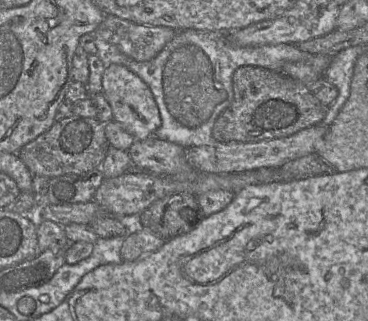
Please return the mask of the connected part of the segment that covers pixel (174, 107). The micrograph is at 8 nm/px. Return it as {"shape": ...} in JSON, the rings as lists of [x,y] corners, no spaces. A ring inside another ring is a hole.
{"shape":[[[188,29],[177,31],[173,39],[150,61],[138,62],[123,54],[115,45],[96,37],[97,55],[104,67],[118,64],[127,67],[139,76],[150,88],[158,106],[161,125],[154,136],[184,148],[214,145],[218,141],[212,135],[212,129],[219,115],[231,104],[234,92],[232,78],[235,70],[241,66],[257,66],[280,71],[286,62],[304,61],[313,56],[300,50],[296,44],[277,44],[251,47],[233,47],[226,42],[227,32],[213,32]]]}

